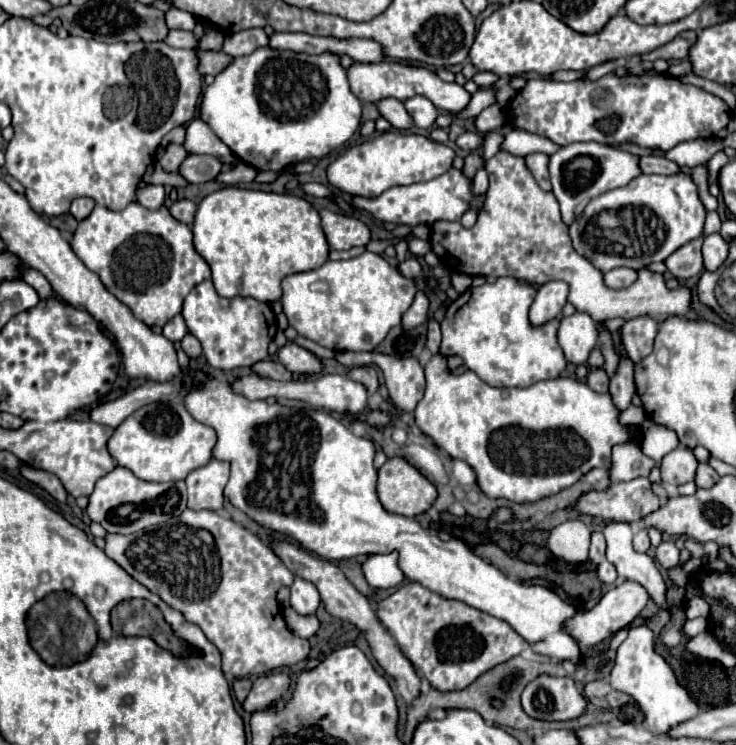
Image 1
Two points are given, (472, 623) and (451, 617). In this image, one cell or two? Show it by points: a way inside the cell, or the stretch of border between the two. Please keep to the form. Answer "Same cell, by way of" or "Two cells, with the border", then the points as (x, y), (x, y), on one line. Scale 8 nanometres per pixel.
Same cell, by way of (461, 617)

